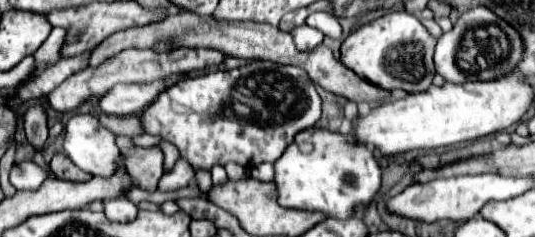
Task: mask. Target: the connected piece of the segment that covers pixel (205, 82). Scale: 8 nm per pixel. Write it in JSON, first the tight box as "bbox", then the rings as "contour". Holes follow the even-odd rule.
{"bbox":[141,61,321,171],"contour":[[[249,61],[241,69],[233,71],[215,71],[207,75],[197,75],[181,81],[179,85],[171,87],[171,91],[165,91],[159,95],[157,101],[153,101],[141,115],[141,127],[157,127],[157,135],[171,141],[179,147],[181,157],[189,161],[193,171],[211,171],[213,165],[227,165],[229,161],[239,163],[241,167],[257,167],[261,163],[275,163],[285,147],[293,141],[295,133],[309,129],[317,123],[321,117],[321,97],[315,89],[315,83],[311,83],[309,75],[295,65],[279,65],[271,61]],[[231,97],[257,97],[257,123],[243,121],[235,115],[231,109]]]}

